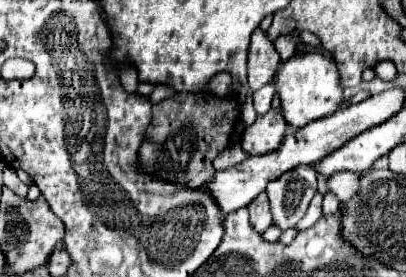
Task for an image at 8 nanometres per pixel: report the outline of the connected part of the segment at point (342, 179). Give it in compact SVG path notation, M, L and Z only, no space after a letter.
M340 172L332 178L328 178L328 192L332 192L334 196L338 196L340 202L344 202L356 194L356 180L358 178L360 178L360 174Z

